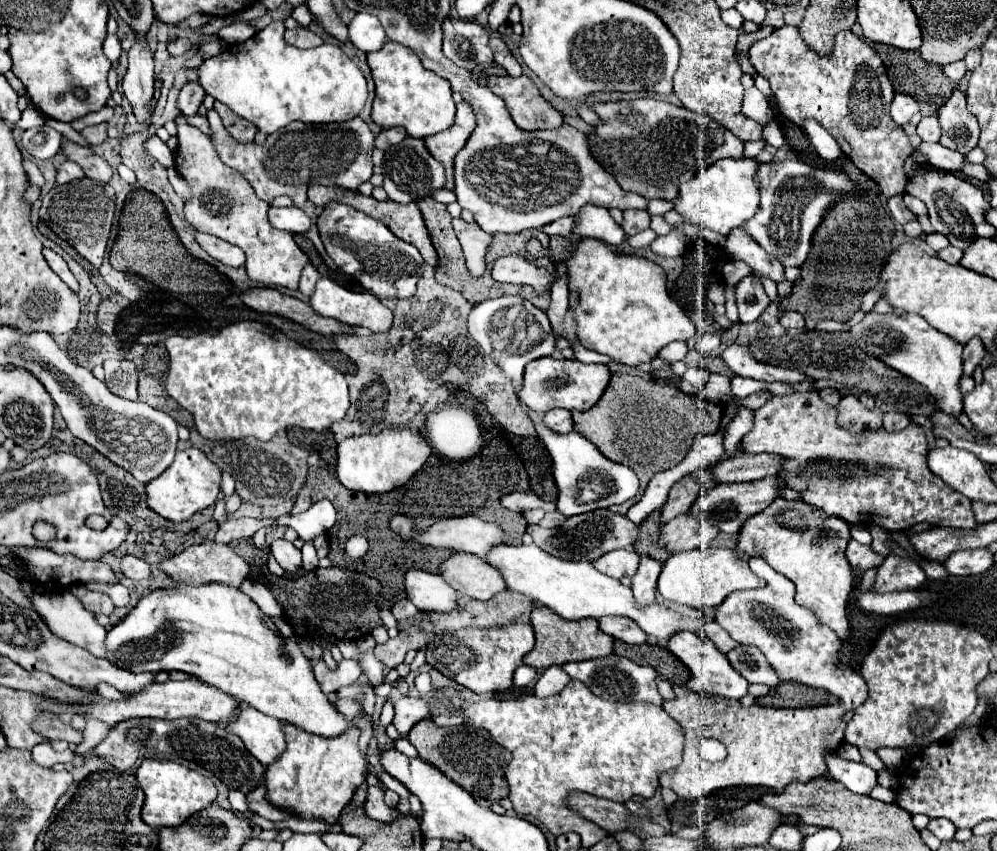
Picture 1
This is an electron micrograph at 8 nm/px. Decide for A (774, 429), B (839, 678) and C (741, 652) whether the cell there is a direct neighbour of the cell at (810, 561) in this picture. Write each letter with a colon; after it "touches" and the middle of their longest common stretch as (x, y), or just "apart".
A: touches (825, 512)
B: touches (794, 596)
C: apart

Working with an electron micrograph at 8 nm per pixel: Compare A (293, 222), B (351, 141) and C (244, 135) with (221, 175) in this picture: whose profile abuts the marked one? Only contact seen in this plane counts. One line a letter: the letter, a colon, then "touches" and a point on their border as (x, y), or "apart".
A: touches (274, 226)
B: touches (238, 171)
C: apart

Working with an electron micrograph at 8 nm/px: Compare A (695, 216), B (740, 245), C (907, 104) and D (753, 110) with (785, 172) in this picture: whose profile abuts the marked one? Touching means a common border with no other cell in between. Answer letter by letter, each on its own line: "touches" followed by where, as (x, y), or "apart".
A: touches (758, 193)
B: touches (763, 247)
C: apart
D: apart

